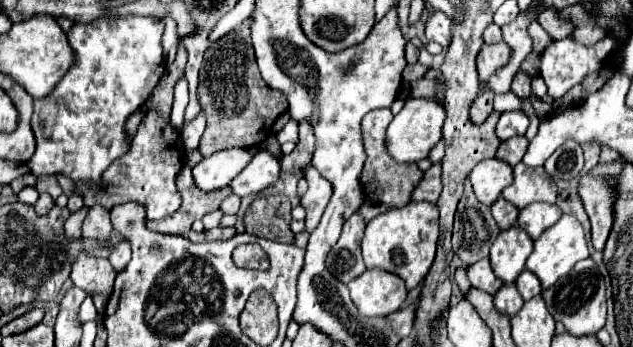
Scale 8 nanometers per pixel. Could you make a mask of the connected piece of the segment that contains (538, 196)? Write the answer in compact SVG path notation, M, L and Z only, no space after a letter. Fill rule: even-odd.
M522 162L514 166L514 182L502 192L502 196L520 210L532 202L554 204L556 194L558 194L556 182L550 178L550 174L546 174L542 166L528 168Z

